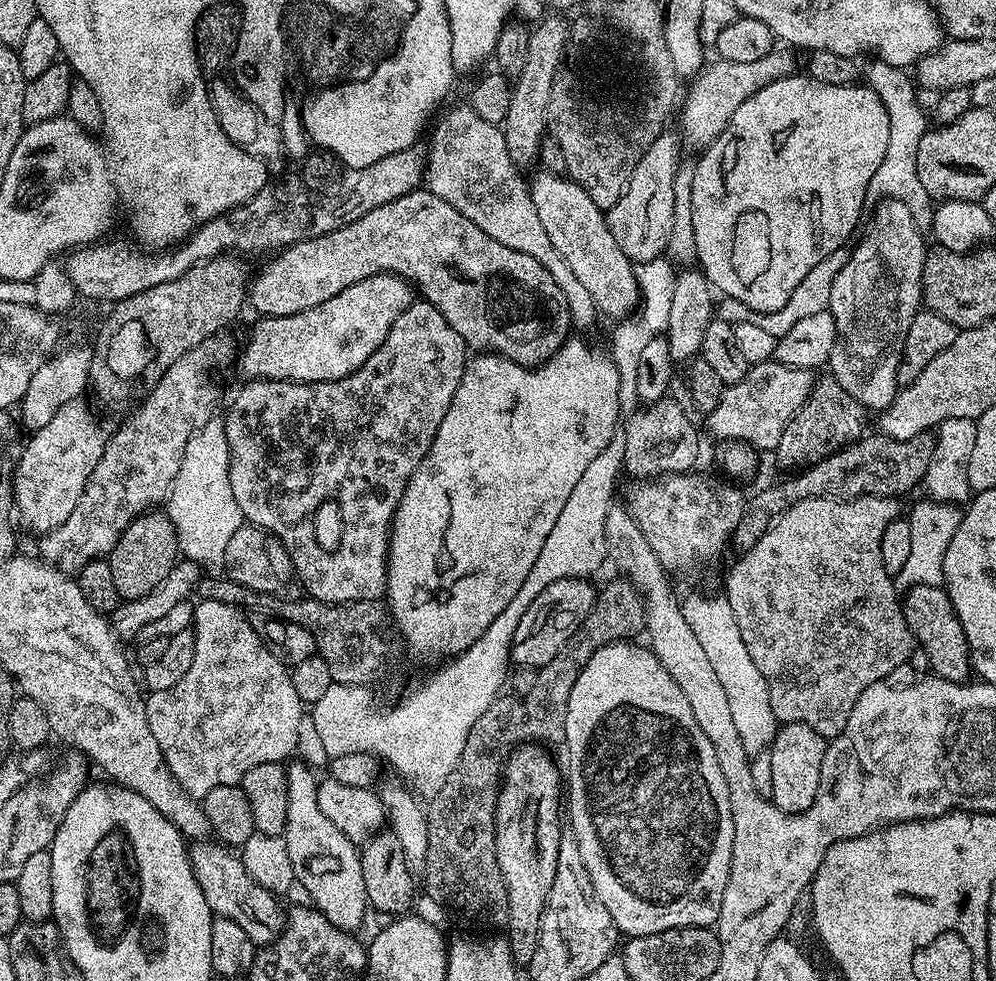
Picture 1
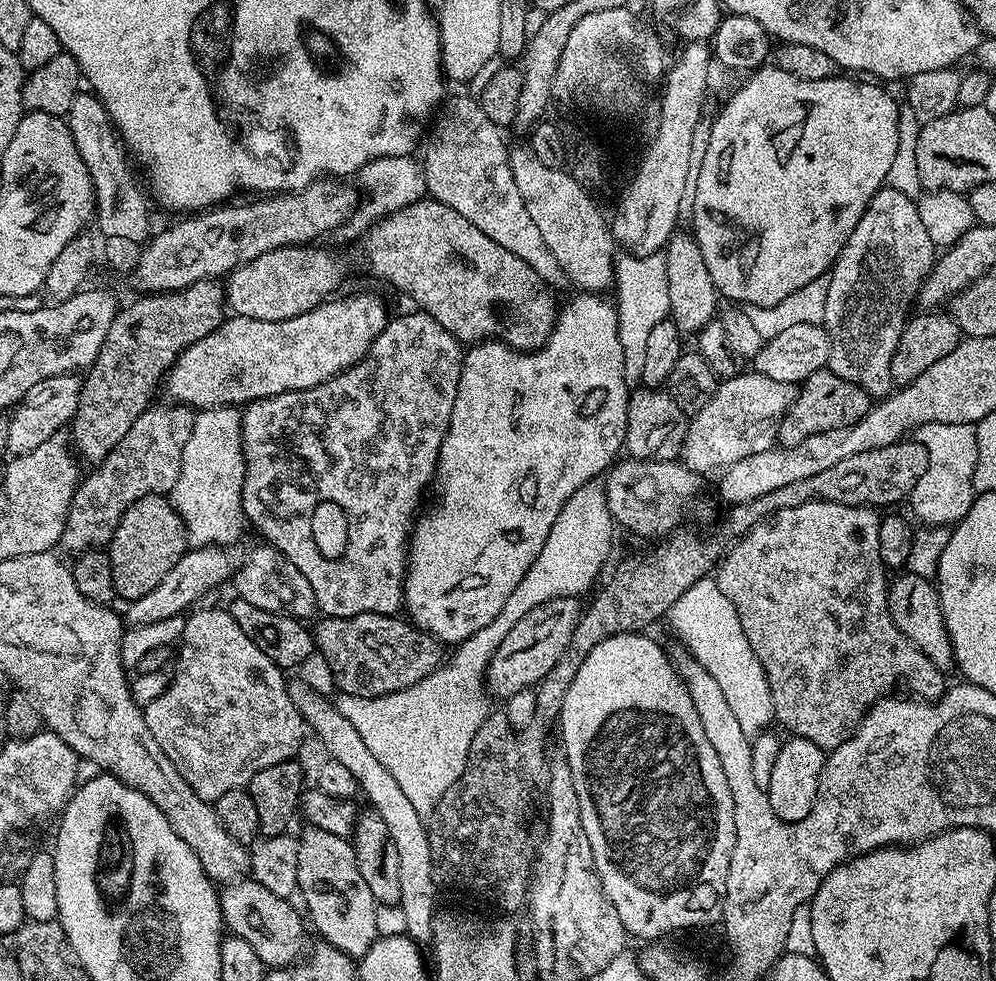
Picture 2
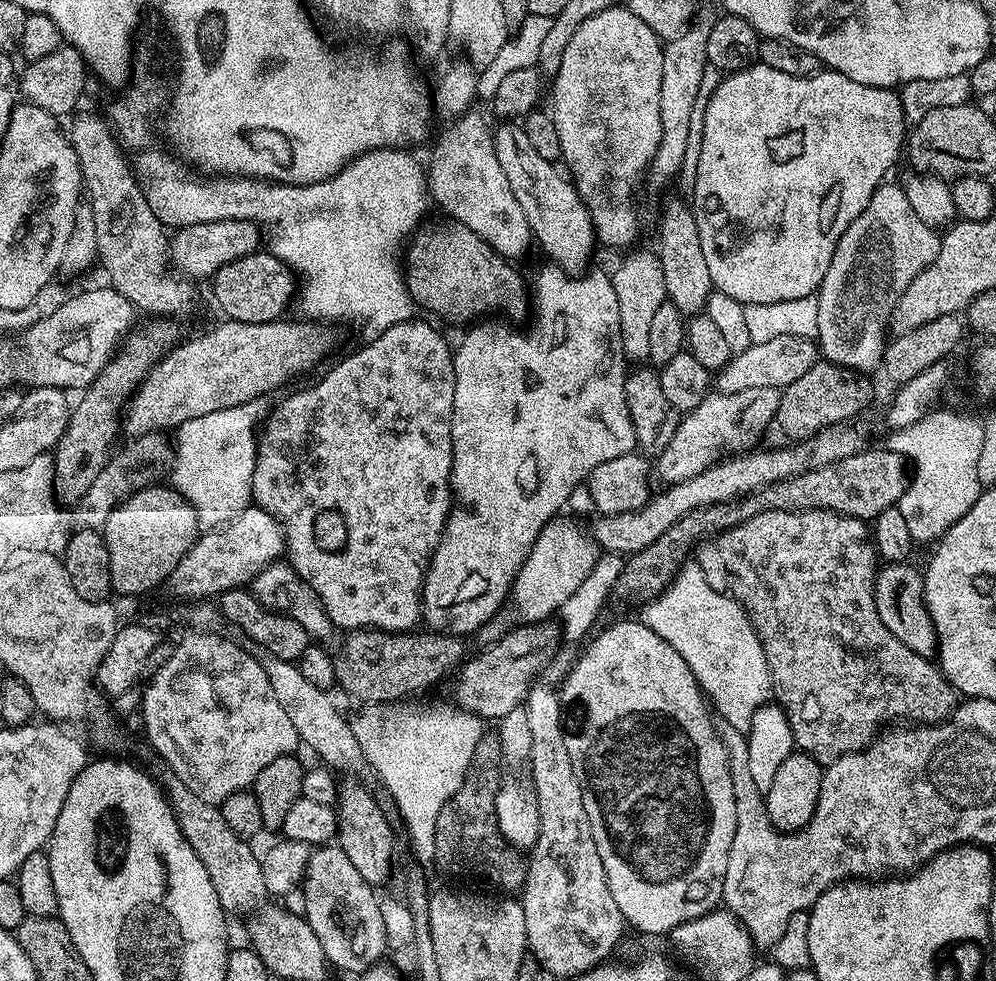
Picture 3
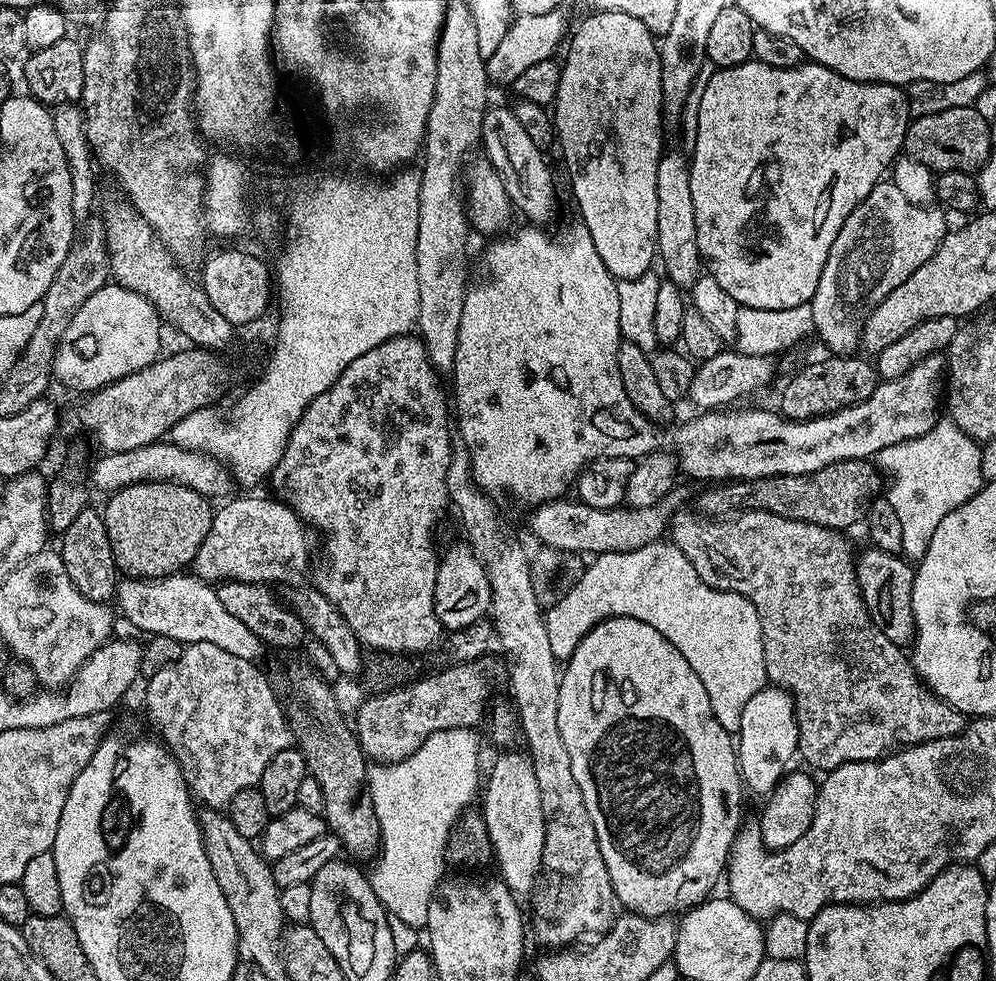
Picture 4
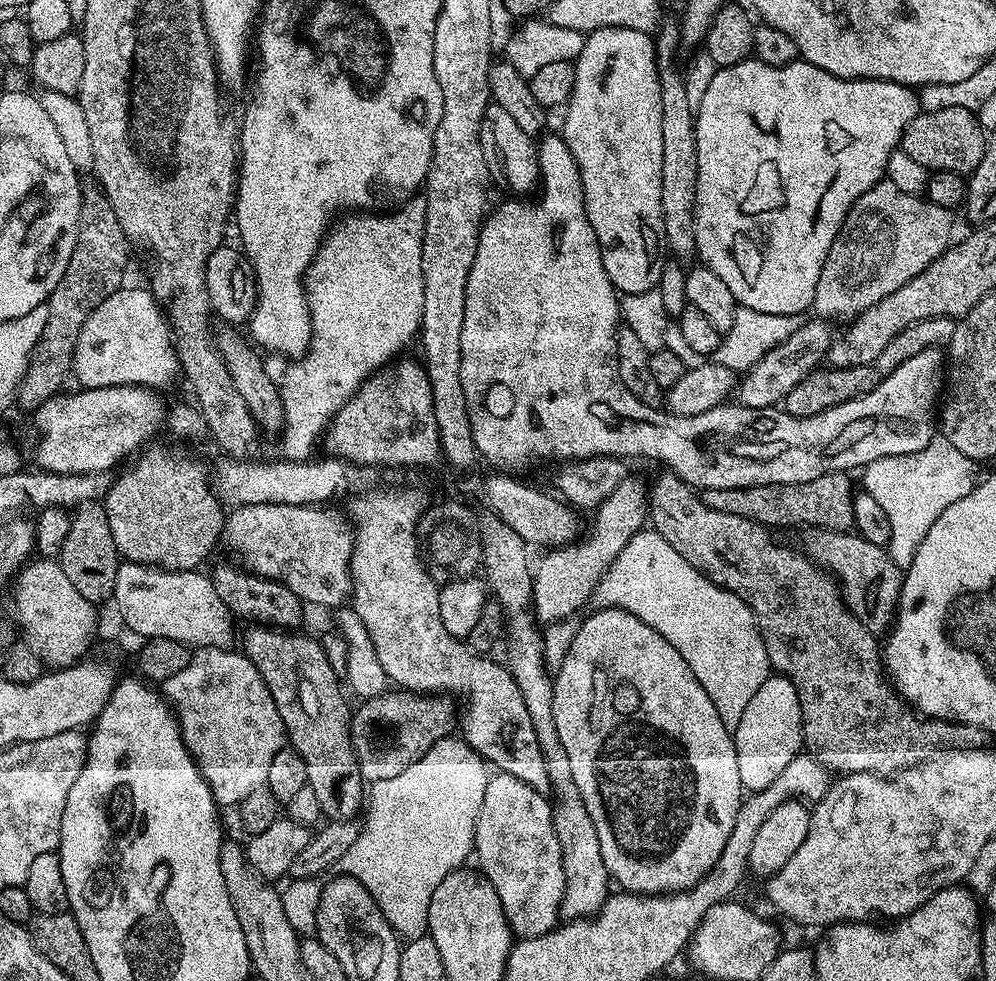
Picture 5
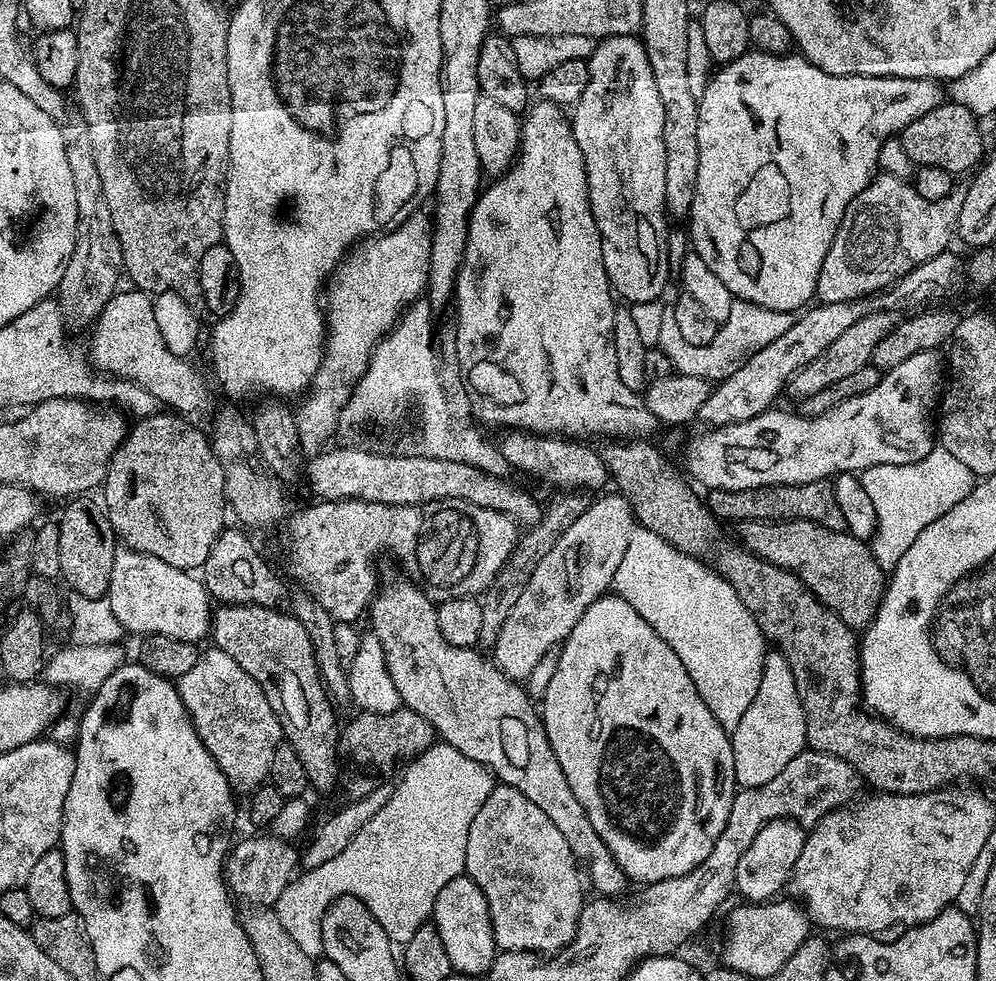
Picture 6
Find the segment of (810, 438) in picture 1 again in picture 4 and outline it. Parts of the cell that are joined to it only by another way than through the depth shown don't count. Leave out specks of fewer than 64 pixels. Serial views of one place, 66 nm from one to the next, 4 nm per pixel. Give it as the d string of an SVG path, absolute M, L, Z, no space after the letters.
M825 355L825 360L808 364L788 385L780 396L779 411L790 420L813 420L816 416L830 416L832 413L866 402L874 394L878 383L876 366L871 359L859 360L859 355Z

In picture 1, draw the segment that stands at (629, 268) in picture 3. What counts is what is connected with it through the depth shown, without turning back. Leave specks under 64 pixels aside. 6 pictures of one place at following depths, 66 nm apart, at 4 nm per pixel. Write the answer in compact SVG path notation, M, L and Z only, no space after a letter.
M659 256L645 264L636 264L636 286L638 289L638 307L634 314L621 319L620 324L612 332L612 349L610 355L614 366L618 370L618 402L620 415L627 418L641 407L638 398L638 385L636 372L642 349L656 336L664 336L670 322L670 305L674 299L674 286L676 285L676 272L668 258Z

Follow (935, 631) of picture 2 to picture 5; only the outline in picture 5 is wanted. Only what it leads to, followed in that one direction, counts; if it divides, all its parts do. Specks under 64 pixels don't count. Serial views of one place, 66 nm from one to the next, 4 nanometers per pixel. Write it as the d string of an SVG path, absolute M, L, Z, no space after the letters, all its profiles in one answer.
M808 526L803 529L802 535L802 548L808 559L835 577L844 604L852 611L854 618L858 618L866 630L877 634L887 633L896 618L896 607L900 604L900 591L904 585L904 572L892 561L887 551L874 546L874 542L866 542L866 538L858 534Z

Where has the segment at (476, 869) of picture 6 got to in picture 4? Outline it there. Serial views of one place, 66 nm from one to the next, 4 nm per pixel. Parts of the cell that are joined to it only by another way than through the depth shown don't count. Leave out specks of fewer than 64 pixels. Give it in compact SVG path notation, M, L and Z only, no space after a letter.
M504 750L500 757L492 764L492 769L487 769L486 783L482 788L484 808L482 815L486 834L490 838L490 846L494 857L494 864L500 867L499 879L517 897L523 898L536 884L536 879L541 879L544 867L544 843L546 842L546 822L542 814L542 794L538 791L538 778L534 778L534 766L531 759L523 751Z

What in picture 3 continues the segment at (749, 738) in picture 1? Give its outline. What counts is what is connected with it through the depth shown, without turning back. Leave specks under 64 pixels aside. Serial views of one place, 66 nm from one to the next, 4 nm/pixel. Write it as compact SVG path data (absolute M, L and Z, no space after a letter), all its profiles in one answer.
M688 562L676 573L671 584L659 596L647 601L643 608L642 623L650 626L650 630L654 630L658 638L670 642L670 646L674 646L674 650L678 650L678 654L686 658L686 666L690 666L694 678L700 683L701 692L710 701L715 713L718 716L720 714L719 719L734 726L734 730L747 734L754 714L764 704L769 703L773 690L772 679L766 666L766 654L752 628L752 620L742 605L733 596L714 590L714 586L706 582L700 565Z

